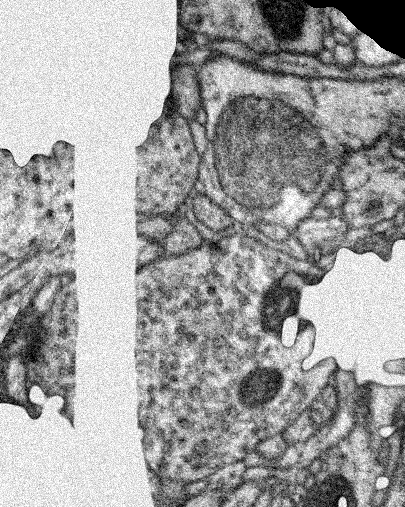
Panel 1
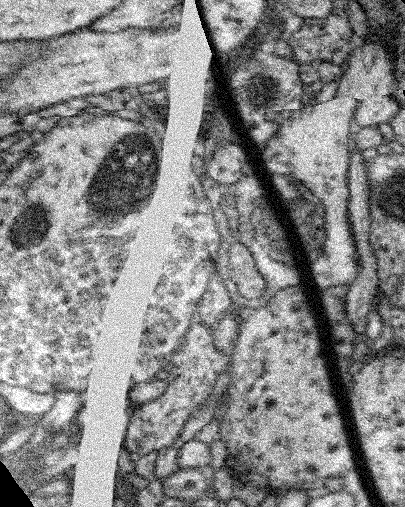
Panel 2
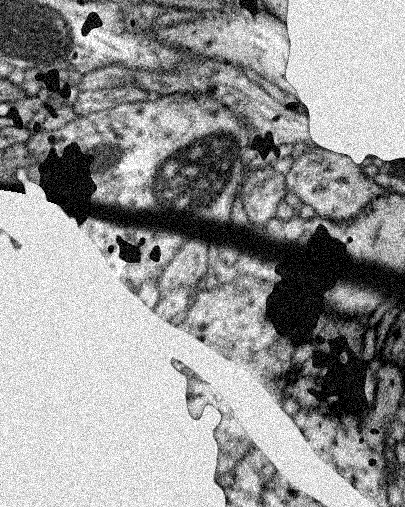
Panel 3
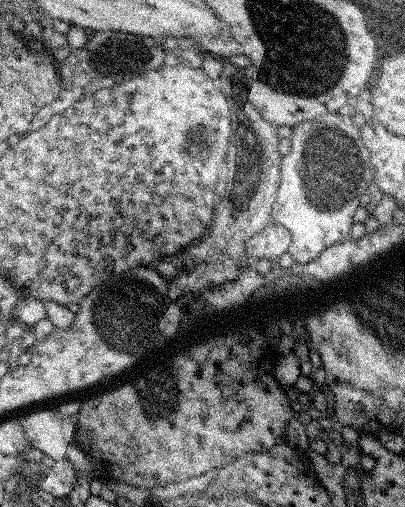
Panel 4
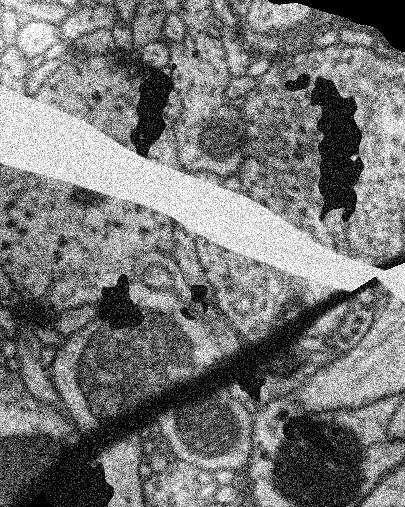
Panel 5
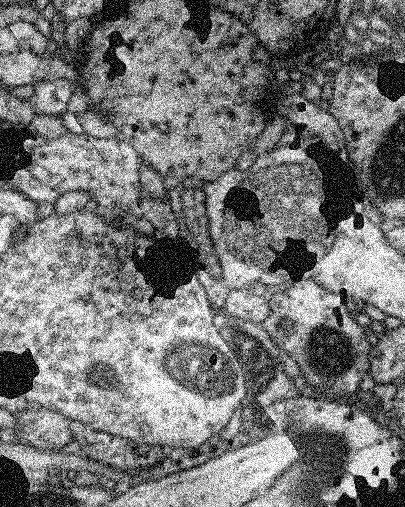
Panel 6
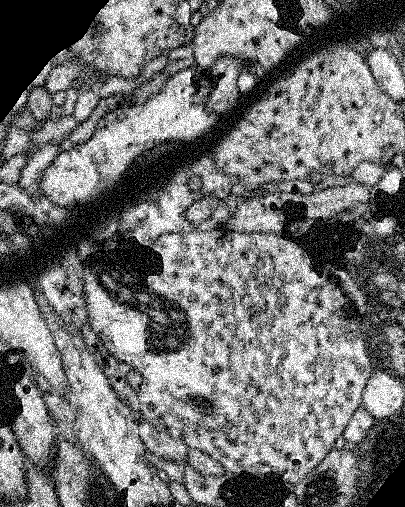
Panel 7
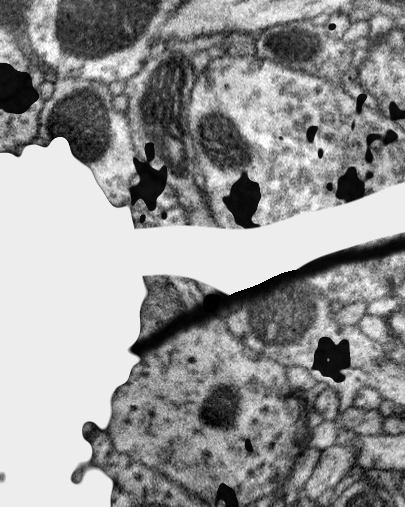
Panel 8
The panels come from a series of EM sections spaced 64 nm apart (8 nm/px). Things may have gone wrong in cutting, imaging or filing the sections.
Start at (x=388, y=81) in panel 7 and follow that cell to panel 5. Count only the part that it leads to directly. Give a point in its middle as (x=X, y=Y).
(x=82, y=20)

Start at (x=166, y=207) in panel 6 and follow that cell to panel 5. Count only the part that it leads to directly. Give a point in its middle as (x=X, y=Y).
(x=183, y=252)

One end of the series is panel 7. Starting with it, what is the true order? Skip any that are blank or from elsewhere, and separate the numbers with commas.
7, 3, 1, 2, 6, 5, 8, 4

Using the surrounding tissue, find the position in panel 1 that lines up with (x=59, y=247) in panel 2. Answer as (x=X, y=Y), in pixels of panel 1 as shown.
(x=241, y=358)

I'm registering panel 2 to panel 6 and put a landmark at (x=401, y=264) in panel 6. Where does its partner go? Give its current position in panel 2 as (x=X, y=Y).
(x=341, y=119)

